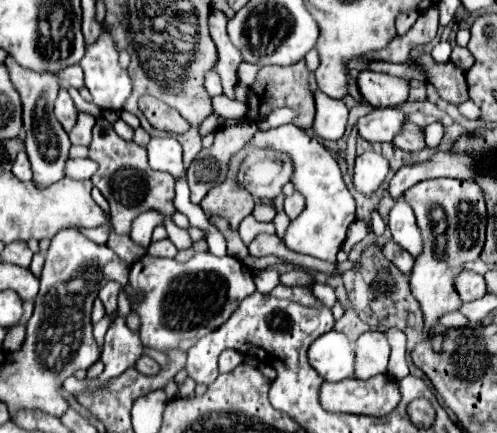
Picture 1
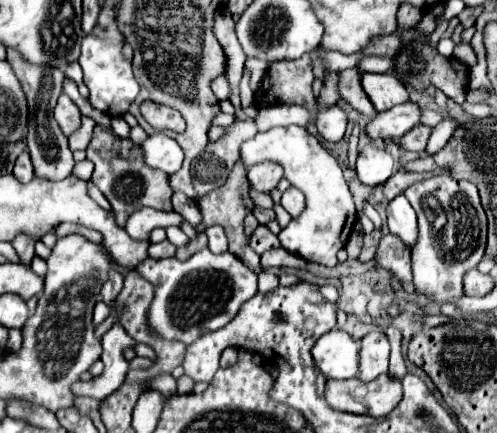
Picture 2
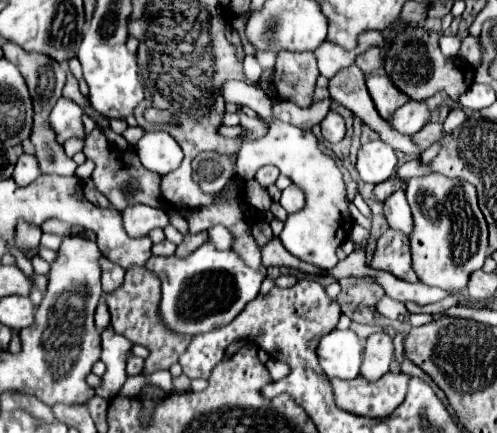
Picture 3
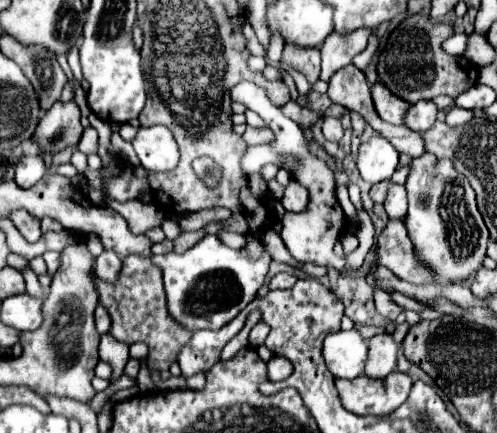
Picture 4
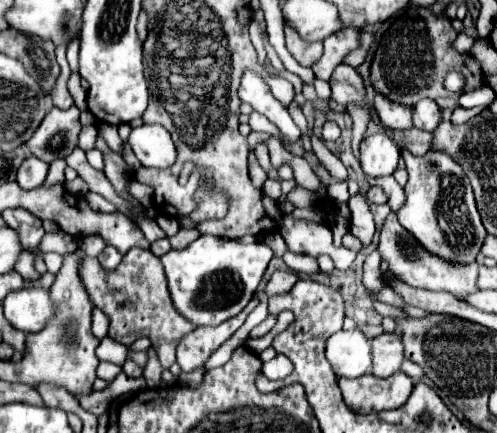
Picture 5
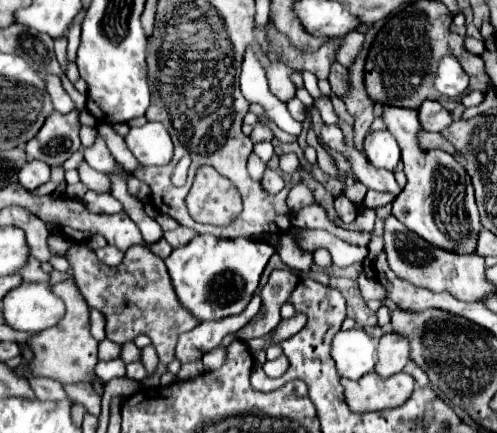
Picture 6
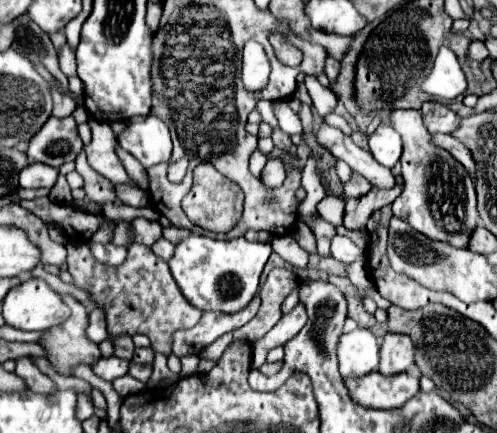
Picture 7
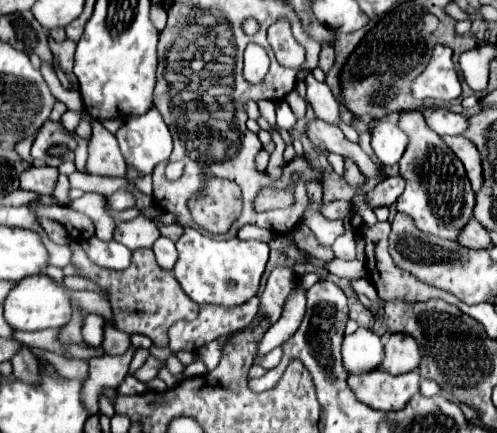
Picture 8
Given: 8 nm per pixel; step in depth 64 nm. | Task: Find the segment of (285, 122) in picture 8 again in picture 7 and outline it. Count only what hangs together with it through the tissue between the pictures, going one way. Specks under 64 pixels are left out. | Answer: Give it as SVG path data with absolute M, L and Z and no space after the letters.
M272 102L274 106L274 116L278 120L278 126L288 132L288 134L302 134L302 124L300 124L300 118L290 110L290 106L286 102Z

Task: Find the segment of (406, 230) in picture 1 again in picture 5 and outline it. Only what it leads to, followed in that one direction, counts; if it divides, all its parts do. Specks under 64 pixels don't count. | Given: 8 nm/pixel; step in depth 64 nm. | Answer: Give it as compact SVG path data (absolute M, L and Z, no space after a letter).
M392 176L376 178L376 180L374 180L374 178L368 178L368 182L370 182L370 186L380 186L380 188L384 188L384 192L388 194L388 206L390 206L392 212L398 212L398 208L404 206L404 200L406 200L404 190L402 190L402 186L400 186Z

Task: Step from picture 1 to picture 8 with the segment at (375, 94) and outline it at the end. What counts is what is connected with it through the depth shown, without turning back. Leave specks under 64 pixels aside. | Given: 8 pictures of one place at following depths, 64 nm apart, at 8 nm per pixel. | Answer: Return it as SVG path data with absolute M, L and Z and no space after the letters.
M402 112L398 126L408 134L408 148L400 158L400 176L404 176L408 184L396 200L396 210L408 214L422 232L446 240L458 240L460 228L472 218L476 202L462 162L448 146L444 146L440 136L428 128L422 112Z

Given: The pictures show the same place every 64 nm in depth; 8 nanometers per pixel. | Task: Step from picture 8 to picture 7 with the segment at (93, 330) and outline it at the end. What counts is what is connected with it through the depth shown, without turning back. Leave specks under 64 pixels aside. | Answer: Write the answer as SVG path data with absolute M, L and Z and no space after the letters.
M94 308L90 312L90 326L88 326L88 338L96 344L104 342L108 338L108 332L106 332L106 318L104 318L104 312L100 312L98 308Z

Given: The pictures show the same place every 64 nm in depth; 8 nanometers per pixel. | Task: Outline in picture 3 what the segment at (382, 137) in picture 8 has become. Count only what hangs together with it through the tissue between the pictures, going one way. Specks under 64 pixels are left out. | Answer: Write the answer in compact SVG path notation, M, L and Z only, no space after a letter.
M372 140L368 144L362 144L356 170L364 182L380 184L394 176L396 162L396 154L388 144L384 144L382 140Z

